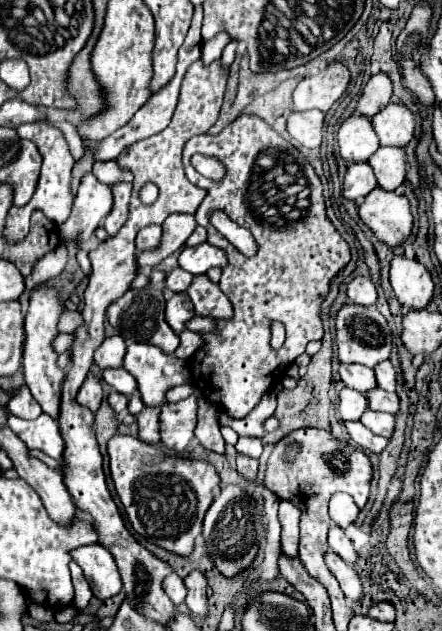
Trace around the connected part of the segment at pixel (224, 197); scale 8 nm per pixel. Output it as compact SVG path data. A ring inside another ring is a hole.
M241 114L235 118L229 126L225 126L219 134L203 134L195 136L185 144L183 150L183 166L187 178L207 190L205 200L201 202L199 210L195 212L197 224L205 226L209 232L207 242L213 246L221 246L227 256L229 256L229 266L223 270L221 276L221 290L223 294L231 300L233 304L233 318L231 320L219 320L217 334L203 334L205 344L201 350L193 354L189 360L191 364L191 384L199 386L199 392L203 398L211 400L215 406L219 406L223 412L227 412L233 418L243 418L247 416L261 396L269 390L273 390L281 378L285 376L287 368L295 362L297 356L305 352L305 346L311 340L321 340L323 338L323 324L321 324L321 304L325 296L329 294L329 286L337 272L345 268L351 260L351 252L347 242L341 238L341 234L335 230L331 220L325 214L325 198L323 198L323 186L319 176L315 174L313 166L295 150L293 144L289 144L281 134L271 130L267 122L261 118L255 118L255 114ZM193 154L205 154L213 156L217 160L225 160L225 180L219 184L201 176L193 166L191 166L191 156ZM291 164L297 164L299 174L289 174ZM215 210L225 210L227 216L237 222L239 226L245 226L251 230L259 252L253 258L243 256L237 252L229 240L225 240L209 222L209 214ZM277 320L285 326L287 330L287 340L279 350L273 350L269 340L271 340L271 322Z

